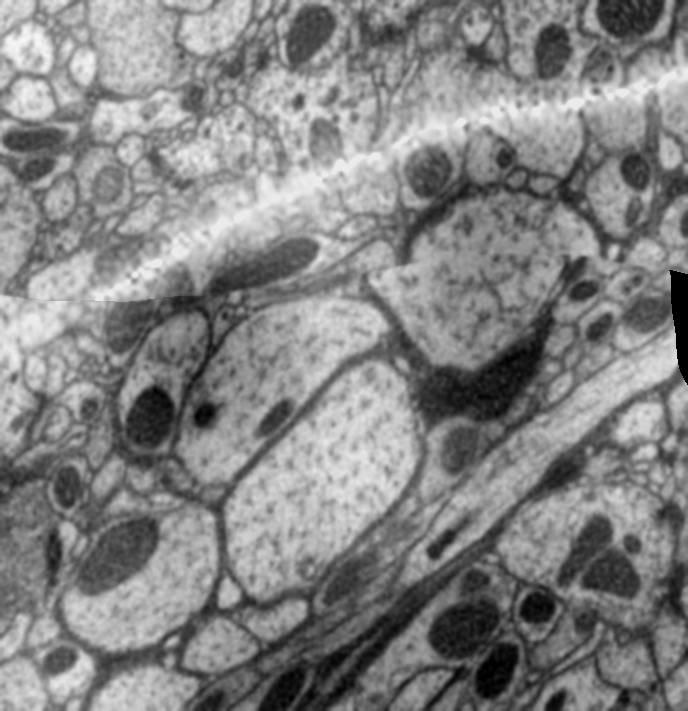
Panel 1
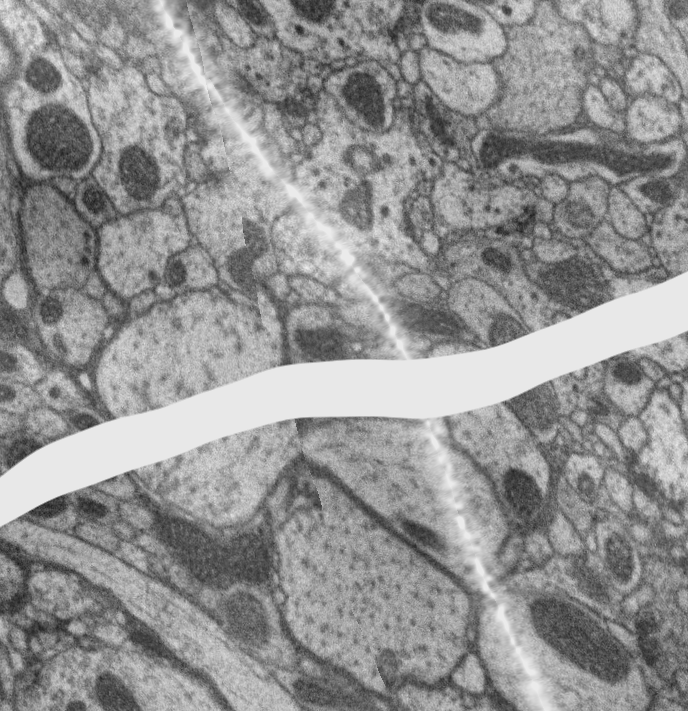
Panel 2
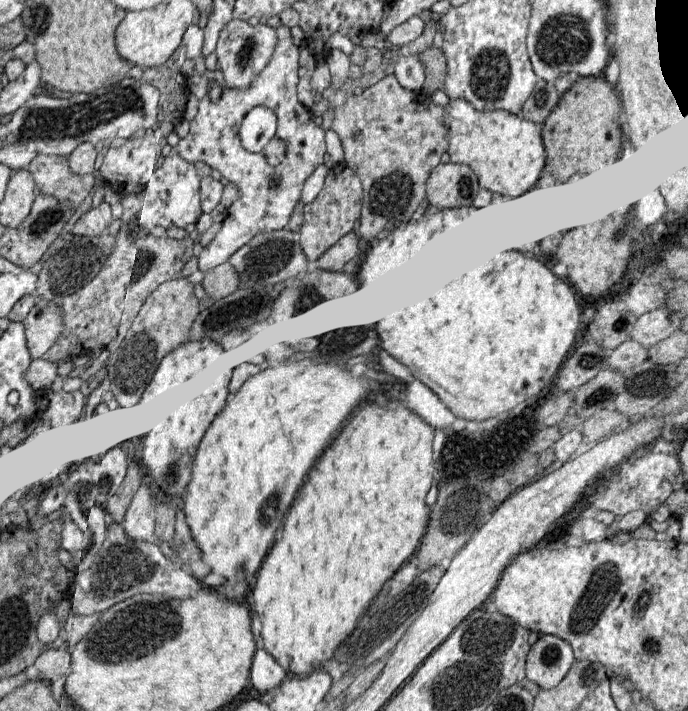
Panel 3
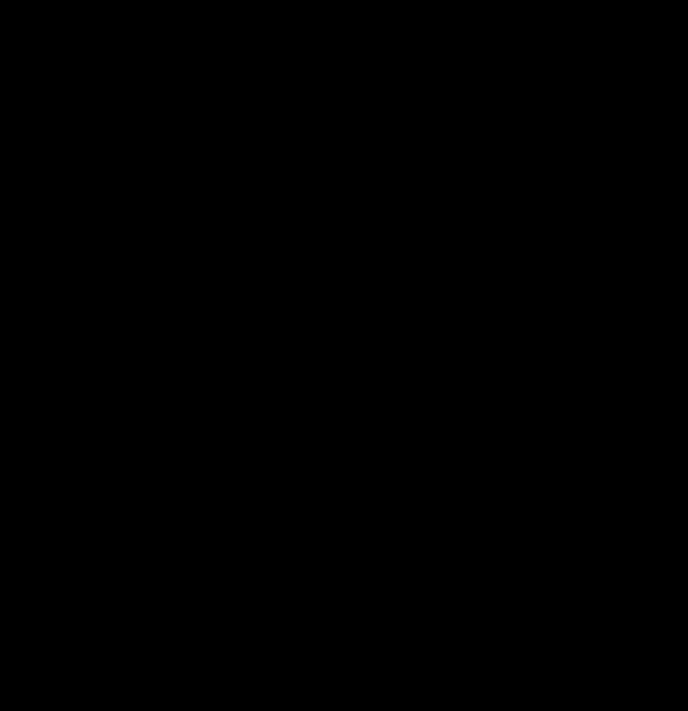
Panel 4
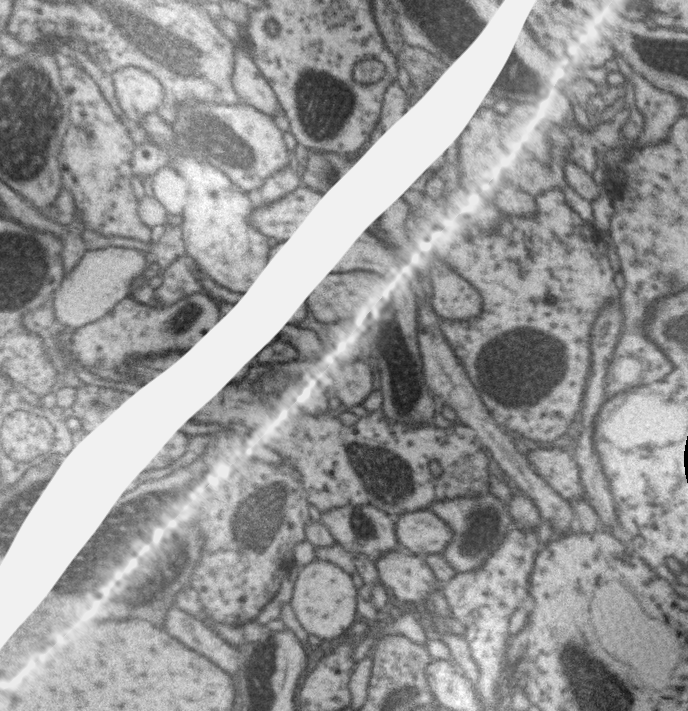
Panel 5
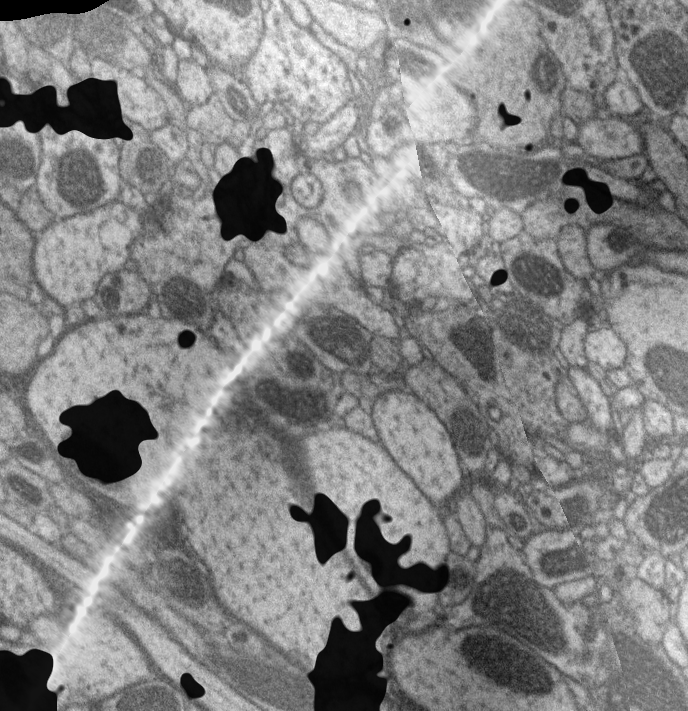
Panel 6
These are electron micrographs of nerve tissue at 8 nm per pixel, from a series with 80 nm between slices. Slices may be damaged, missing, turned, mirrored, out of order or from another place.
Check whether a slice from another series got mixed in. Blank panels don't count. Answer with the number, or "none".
5

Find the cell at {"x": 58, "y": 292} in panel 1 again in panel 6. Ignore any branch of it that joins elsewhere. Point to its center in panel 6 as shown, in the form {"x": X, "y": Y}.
{"x": 604, "y": 347}

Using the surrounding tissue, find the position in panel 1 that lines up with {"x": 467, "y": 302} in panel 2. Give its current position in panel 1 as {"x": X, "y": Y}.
{"x": 205, "y": 258}

